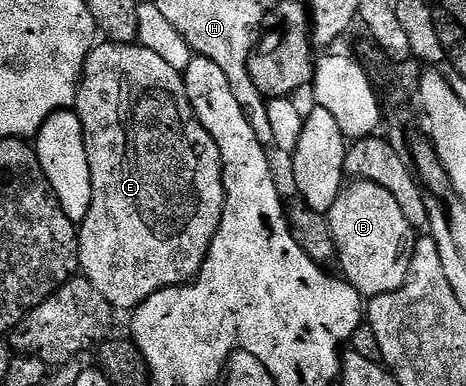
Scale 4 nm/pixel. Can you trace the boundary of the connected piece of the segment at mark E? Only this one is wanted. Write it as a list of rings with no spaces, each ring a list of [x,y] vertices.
[[[99,43],[92,48],[87,62],[83,65],[83,76],[79,82],[79,93],[75,96],[74,113],[81,119],[83,138],[85,139],[85,155],[89,155],[89,171],[93,179],[93,203],[89,207],[89,215],[78,226],[79,230],[79,267],[82,276],[86,277],[101,295],[110,303],[112,310],[127,309],[134,311],[138,305],[145,303],[149,295],[158,289],[171,289],[175,285],[185,285],[195,280],[203,270],[209,247],[219,230],[223,218],[225,191],[223,190],[223,160],[217,143],[205,131],[205,127],[197,119],[195,109],[187,94],[180,70],[169,67],[161,55],[149,51],[138,43],[133,45],[116,45]]]

